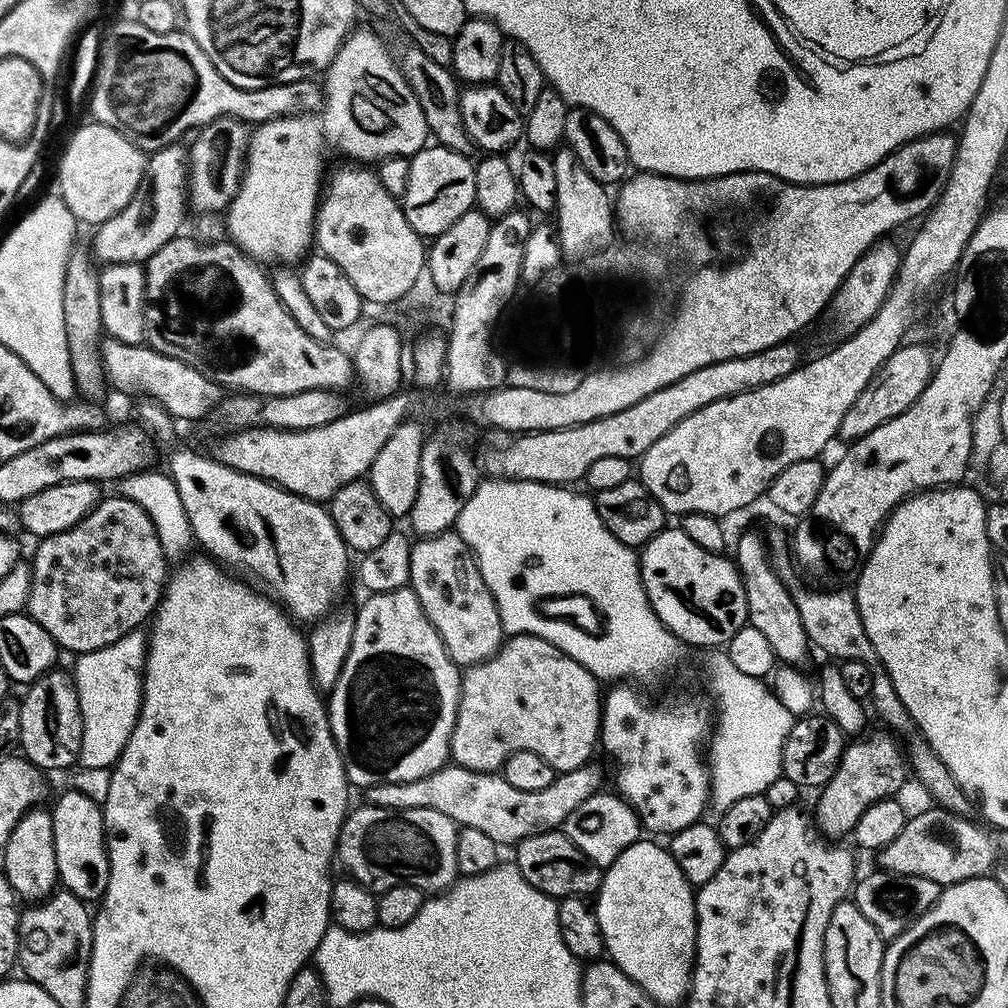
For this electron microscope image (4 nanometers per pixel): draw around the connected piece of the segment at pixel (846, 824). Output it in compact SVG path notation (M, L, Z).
M869 731L863 738L853 739L844 749L834 770L834 778L830 778L830 782L819 789L814 823L829 837L844 838L840 836L847 832L848 835L855 833L858 818L862 818L862 814L866 814L874 802L895 797L896 791L910 780L908 758L902 744L896 741L899 739L891 731L879 731Z

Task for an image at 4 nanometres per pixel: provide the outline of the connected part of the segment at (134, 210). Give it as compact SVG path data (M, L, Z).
M179 143L168 148L159 148L146 160L146 175L141 180L134 198L114 218L95 229L96 237L90 243L90 251L101 265L144 264L158 254L166 242L170 242L181 231L186 212L186 189L190 156L180 149Z

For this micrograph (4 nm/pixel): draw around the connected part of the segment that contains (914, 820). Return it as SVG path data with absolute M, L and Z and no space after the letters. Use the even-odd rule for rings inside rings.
M939 806L931 807L917 816L909 815L902 826L902 834L898 834L898 838L894 838L894 842L885 848L879 849L879 867L894 874L930 878L930 882L941 886L989 875L998 864L996 840L991 836L993 833L983 823L975 824L968 816L948 812Z

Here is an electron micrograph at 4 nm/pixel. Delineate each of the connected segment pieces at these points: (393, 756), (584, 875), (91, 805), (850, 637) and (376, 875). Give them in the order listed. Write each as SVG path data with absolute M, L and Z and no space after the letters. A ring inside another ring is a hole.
M411 587L399 588L393 592L374 592L367 599L368 601L361 608L355 609L356 625L354 626L354 638L350 642L350 654L342 666L342 674L338 674L338 682L332 687L332 691L326 700L330 730L338 750L342 754L342 762L348 775L349 785L369 786L382 783L414 782L418 778L426 778L430 774L434 774L449 763L452 731L456 725L456 711L460 705L462 672L450 658L438 630L434 630L430 618L426 618L426 614Z
M563 831L534 834L515 845L514 852L514 863L522 878L526 878L526 882L530 882L530 886L534 886L542 894L553 898L592 898L600 890L601 865L593 862L582 850L578 850L578 846L574 846L574 842L570 842L570 838Z
M64 792L56 800L56 805L51 805L50 811L53 818L54 854L57 855L57 874L63 891L74 894L85 902L99 902L104 899L106 886L110 878L108 865L108 846L104 834L104 809L96 804L84 792Z
M776 532L770 536L770 555L777 574L782 577L784 583L792 589L792 597L798 606L798 614L802 618L802 626L806 626L806 634L813 645L816 644L828 656L833 656L836 662L841 660L857 660L866 662L870 666L870 674L874 674L874 690L870 697L870 708L880 715L880 720L885 729L893 733L913 731L914 725L906 706L902 706L902 698L892 685L892 679L886 674L874 646L870 642L870 634L866 634L866 626L862 626L862 614L856 605L855 595L848 592L847 587L836 586L831 590L821 590L819 587L807 588L806 585L800 584L801 577L798 575L797 565L790 555L790 544L782 533ZM796 572L797 576L796 577ZM824 591L824 592L819 592ZM832 591L833 592L828 592Z
M365 803L363 807L353 807L340 827L338 860L344 863L348 871L345 873L351 879L373 894L405 882L418 886L426 894L439 894L456 883L460 876L456 821L429 808L402 813L370 803Z

